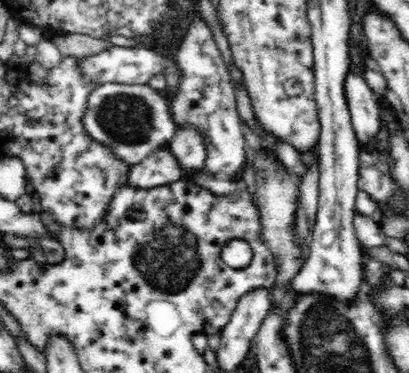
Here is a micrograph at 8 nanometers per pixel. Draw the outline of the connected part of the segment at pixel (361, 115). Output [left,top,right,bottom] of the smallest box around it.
[344,71,379,141]

